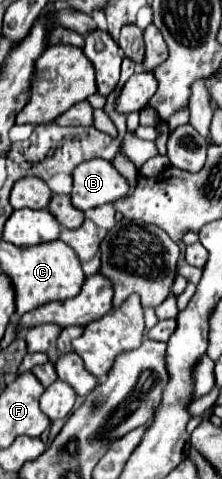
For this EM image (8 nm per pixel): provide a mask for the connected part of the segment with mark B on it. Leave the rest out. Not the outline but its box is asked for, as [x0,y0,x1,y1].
[71,161,129,211]

